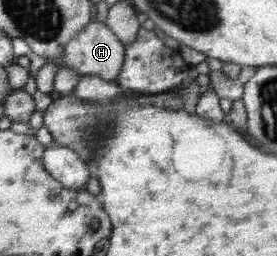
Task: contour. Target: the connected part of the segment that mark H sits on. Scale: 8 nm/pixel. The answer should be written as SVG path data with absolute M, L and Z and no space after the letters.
M96 20L75 41L68 45L64 55L59 57L59 64L76 69L81 75L98 75L107 81L119 81L126 64L127 45L113 32L108 22Z

